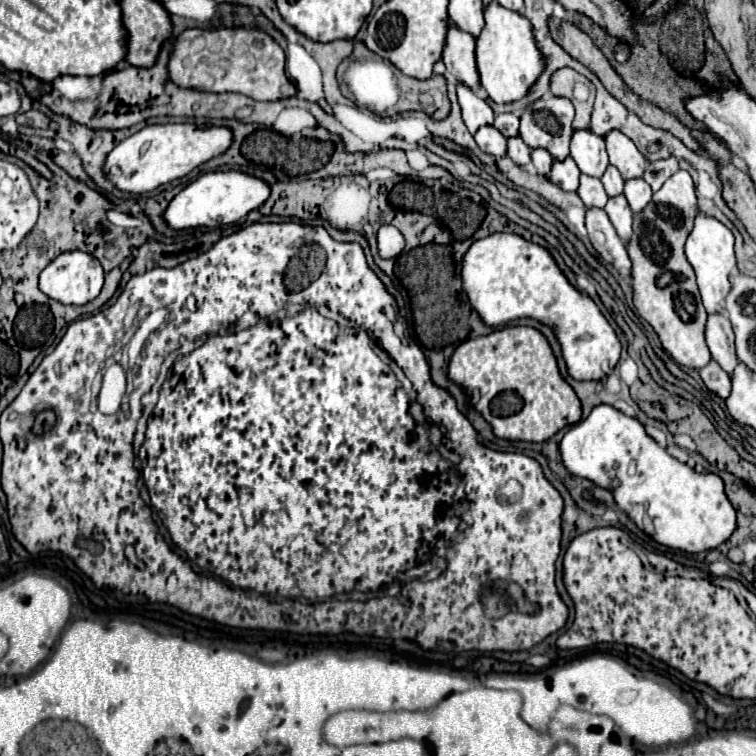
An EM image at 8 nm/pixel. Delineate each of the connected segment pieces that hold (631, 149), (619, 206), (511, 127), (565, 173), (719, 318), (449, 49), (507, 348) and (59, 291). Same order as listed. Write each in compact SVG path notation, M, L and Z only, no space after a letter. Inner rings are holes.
M612 130L606 136L606 150L610 156L610 164L618 168L624 180L642 178L646 158L628 136L624 136L620 130Z
M624 196L610 198L604 210L606 210L610 222L614 224L620 240L622 240L624 244L628 244L628 240L632 238L632 210L628 208L626 198L624 198Z
M498 114L494 120L494 128L498 128L506 138L518 136L518 126L520 120L514 114Z
M566 158L564 162L554 162L550 180L566 192L576 192L580 186L580 170L572 158Z
M724 312L708 316L706 322L706 342L712 354L712 360L716 360L724 372L732 374L738 358L734 350L734 332L730 326L730 320Z
M450 22L446 48L444 48L444 64L448 72L458 80L458 84L464 84L470 90L478 92L480 74L476 68L474 50L476 50L476 40L468 32L462 32L454 22Z
M510 326L480 338L466 340L460 344L460 348L456 348L456 352L452 352L452 360L448 362L448 378L454 384L460 384L460 388L468 394L478 390L480 400L476 402L474 410L492 426L494 436L504 440L544 442L560 428L572 426L582 418L576 392L560 376L552 348L536 328ZM506 390L522 396L524 406L512 416L494 416L490 412L490 400Z
M80 250L60 254L40 274L40 290L48 298L58 300L62 304L74 304L74 306L82 306L82 304L92 302L100 294L102 284L104 284L104 270L102 270L100 262L94 256L80 252Z

